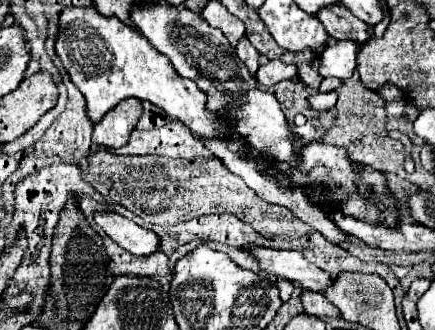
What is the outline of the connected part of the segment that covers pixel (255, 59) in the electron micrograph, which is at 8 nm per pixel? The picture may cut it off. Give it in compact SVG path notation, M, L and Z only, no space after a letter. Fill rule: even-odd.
M242 37L242 39L238 41L236 53L238 53L238 57L246 63L246 67L248 67L252 73L258 71L258 67L260 67L260 53L248 43L246 37Z

